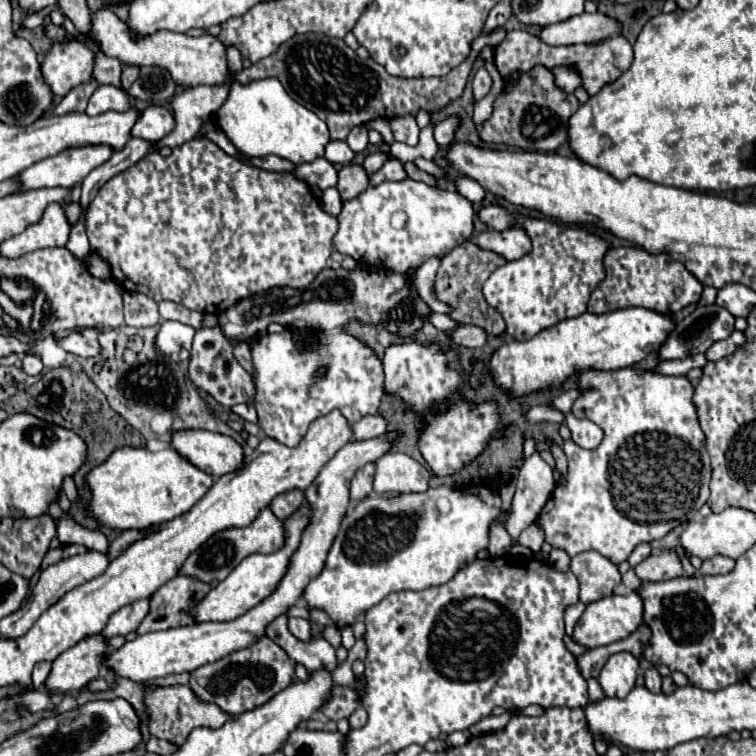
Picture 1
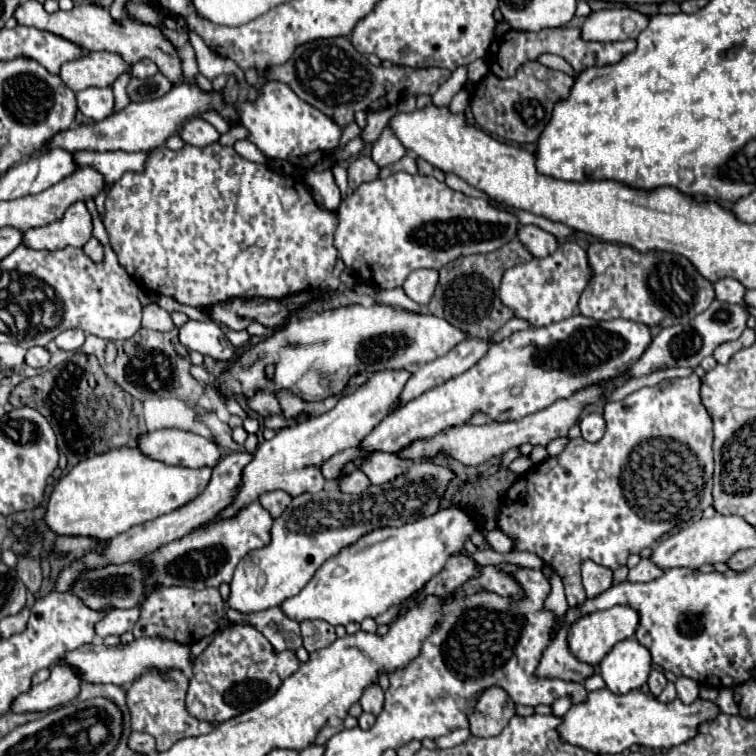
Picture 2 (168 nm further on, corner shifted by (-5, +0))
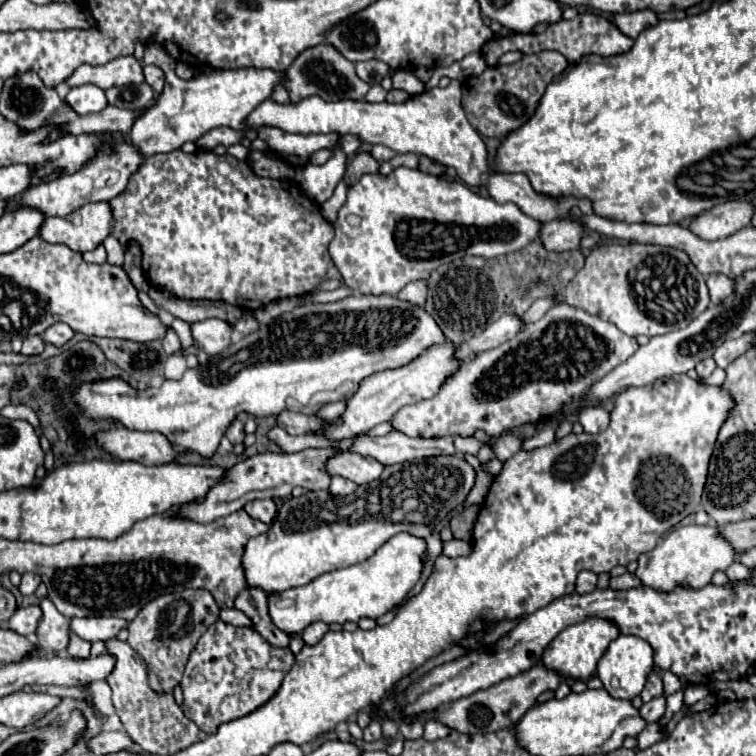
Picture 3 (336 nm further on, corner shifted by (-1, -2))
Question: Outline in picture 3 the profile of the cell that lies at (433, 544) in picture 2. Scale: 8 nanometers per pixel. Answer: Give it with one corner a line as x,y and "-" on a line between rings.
398,533
388,539
370,559
356,563
346,569
336,569
324,573
304,587
288,589
284,593
274,593
268,597
272,623
284,633
302,633
310,623
346,623
358,621
362,617
378,619
394,605
398,605
406,593
418,583
422,575
426,541
422,537
412,537
410,533

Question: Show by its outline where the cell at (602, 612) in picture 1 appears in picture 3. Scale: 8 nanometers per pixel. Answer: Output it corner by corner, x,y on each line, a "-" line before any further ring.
590,617
582,623
570,625
566,627
562,633
558,633
552,643
546,647
544,655
542,655
542,663
548,669
556,669
558,673
562,673
564,677
570,679
590,679
596,671
596,663
598,659
604,655
604,649
608,649
608,645
620,635
618,627
608,621
608,619
600,619
600,617

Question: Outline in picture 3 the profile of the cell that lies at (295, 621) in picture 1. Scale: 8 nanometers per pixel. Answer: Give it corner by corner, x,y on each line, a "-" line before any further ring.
318,621
318,623
308,625
308,629
304,629
302,639
304,639
304,643
306,643
306,645
316,645
316,643
326,635
326,631
328,631
328,625

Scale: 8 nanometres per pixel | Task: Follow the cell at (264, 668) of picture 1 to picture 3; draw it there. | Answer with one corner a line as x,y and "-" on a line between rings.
216,621
200,637
186,663
180,681
184,691
182,711
204,733
214,733
218,725
244,717
264,705
280,689
282,679
292,665
294,655
290,649
272,647
252,627
234,627

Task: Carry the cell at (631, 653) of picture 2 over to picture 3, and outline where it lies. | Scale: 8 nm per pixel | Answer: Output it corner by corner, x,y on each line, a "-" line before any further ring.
620,635
618,639
614,639
608,647
608,651
602,655
602,659
598,661
598,669
596,675
598,679
604,683
604,689
616,697
616,699
632,699
636,695
642,693
646,677
650,675
654,667
652,661
652,647
634,635

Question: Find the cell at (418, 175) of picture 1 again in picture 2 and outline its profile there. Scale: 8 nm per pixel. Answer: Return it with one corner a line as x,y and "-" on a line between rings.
418,157
416,161
418,161
418,173
420,173
420,175
432,175
432,177
444,181
444,171
440,171
440,169
434,167
434,165
430,165
426,159
420,159
420,157

